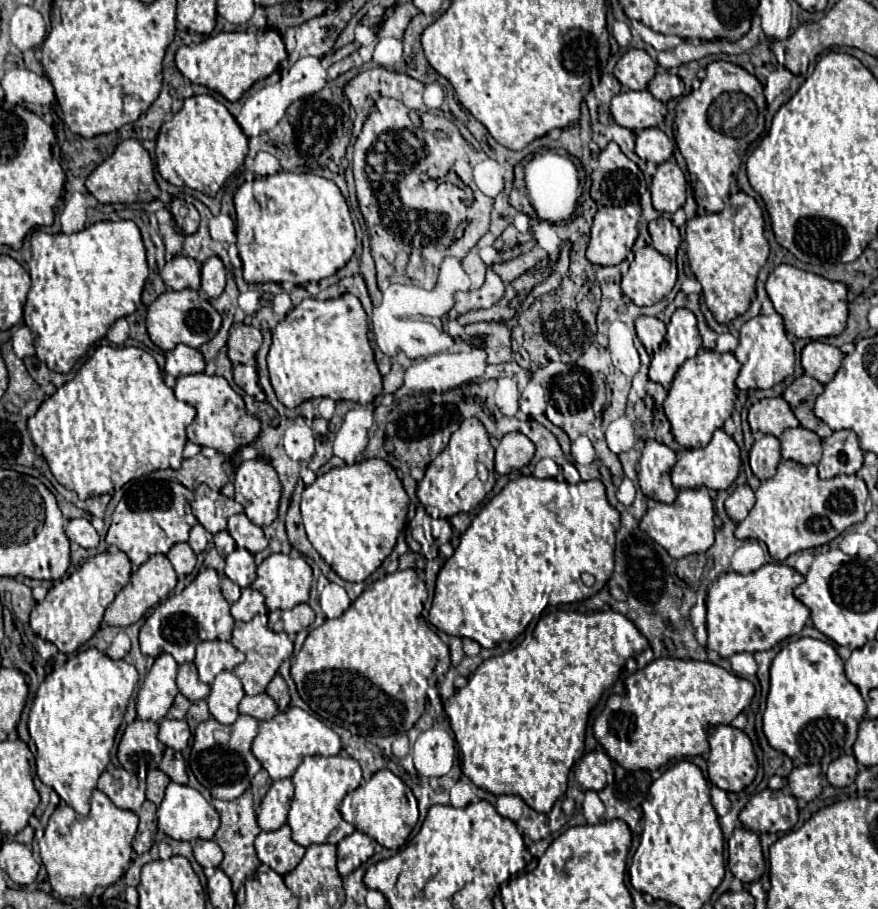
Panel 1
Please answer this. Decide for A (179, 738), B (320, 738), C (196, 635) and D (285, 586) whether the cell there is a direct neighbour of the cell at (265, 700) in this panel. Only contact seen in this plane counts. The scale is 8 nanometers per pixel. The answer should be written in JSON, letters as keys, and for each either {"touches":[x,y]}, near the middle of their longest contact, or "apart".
{"A":"apart","B":{"touches":[269,717]},"C":"apart","D":"apart"}

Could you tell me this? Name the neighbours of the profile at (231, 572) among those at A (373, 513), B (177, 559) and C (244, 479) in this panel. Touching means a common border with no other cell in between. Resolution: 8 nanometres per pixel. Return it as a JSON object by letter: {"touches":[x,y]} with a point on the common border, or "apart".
{"A":"apart","B":"apart","C":"apart"}

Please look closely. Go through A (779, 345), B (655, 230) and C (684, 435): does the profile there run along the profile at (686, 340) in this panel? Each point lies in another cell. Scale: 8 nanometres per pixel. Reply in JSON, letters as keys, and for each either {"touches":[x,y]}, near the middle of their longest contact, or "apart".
{"A":"apart","B":"apart","C":{"touches":[680,366]}}

